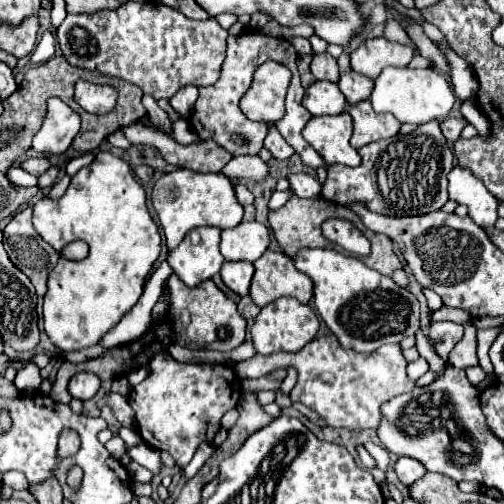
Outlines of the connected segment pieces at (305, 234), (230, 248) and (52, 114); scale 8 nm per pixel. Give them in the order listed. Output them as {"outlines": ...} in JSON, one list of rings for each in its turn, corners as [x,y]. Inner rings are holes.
{"outlines":[[[[292,192],[290,200],[276,212],[270,212],[270,226],[274,230],[274,236],[278,240],[278,244],[282,246],[282,250],[288,254],[288,256],[294,256],[300,248],[308,246],[308,248],[328,248],[329,241],[324,238],[322,232],[320,232],[320,224],[324,222],[324,216],[344,216],[348,220],[352,220],[358,228],[362,226],[362,220],[358,220],[360,216],[356,212],[352,212],[350,208],[344,208],[344,206],[338,206],[338,204],[330,204],[328,200],[324,198],[300,198]]],[[[240,222],[232,230],[222,230],[220,252],[224,260],[258,260],[270,246],[270,230],[260,222]]],[[[58,98],[47,101],[46,118],[42,128],[32,140],[32,148],[38,154],[62,154],[71,146],[81,128],[81,118]]]]}

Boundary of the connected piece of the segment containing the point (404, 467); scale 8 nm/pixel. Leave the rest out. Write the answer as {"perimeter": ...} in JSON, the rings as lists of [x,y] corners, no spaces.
{"perimeter":[[[400,458],[396,464],[394,464],[394,470],[396,470],[396,474],[398,474],[398,478],[400,478],[400,482],[404,482],[404,484],[414,484],[416,480],[420,480],[422,476],[426,476],[426,468],[418,462],[418,460],[414,460],[414,458]]]}

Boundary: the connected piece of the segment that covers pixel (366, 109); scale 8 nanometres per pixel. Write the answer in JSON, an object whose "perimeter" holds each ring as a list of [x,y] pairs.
{"perimeter":[[[370,100],[356,104],[354,108],[346,108],[354,120],[354,134],[352,146],[362,148],[370,142],[378,142],[384,138],[392,138],[400,132],[400,122],[392,114],[378,114],[374,112]]]}

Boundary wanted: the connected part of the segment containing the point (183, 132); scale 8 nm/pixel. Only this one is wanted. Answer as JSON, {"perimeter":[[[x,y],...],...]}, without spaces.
{"perimeter":[[[179,119],[173,122],[173,138],[182,145],[190,145],[201,141],[199,135],[192,127],[186,128],[187,120]]]}

